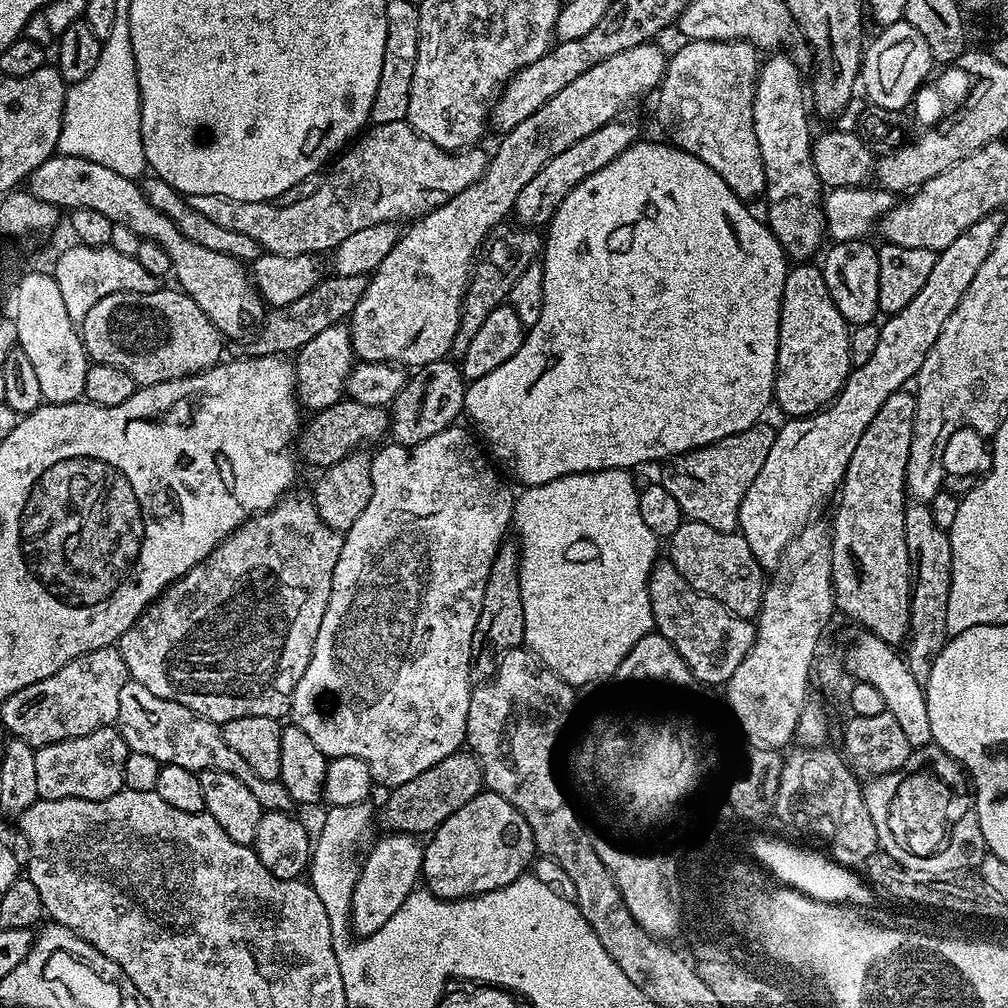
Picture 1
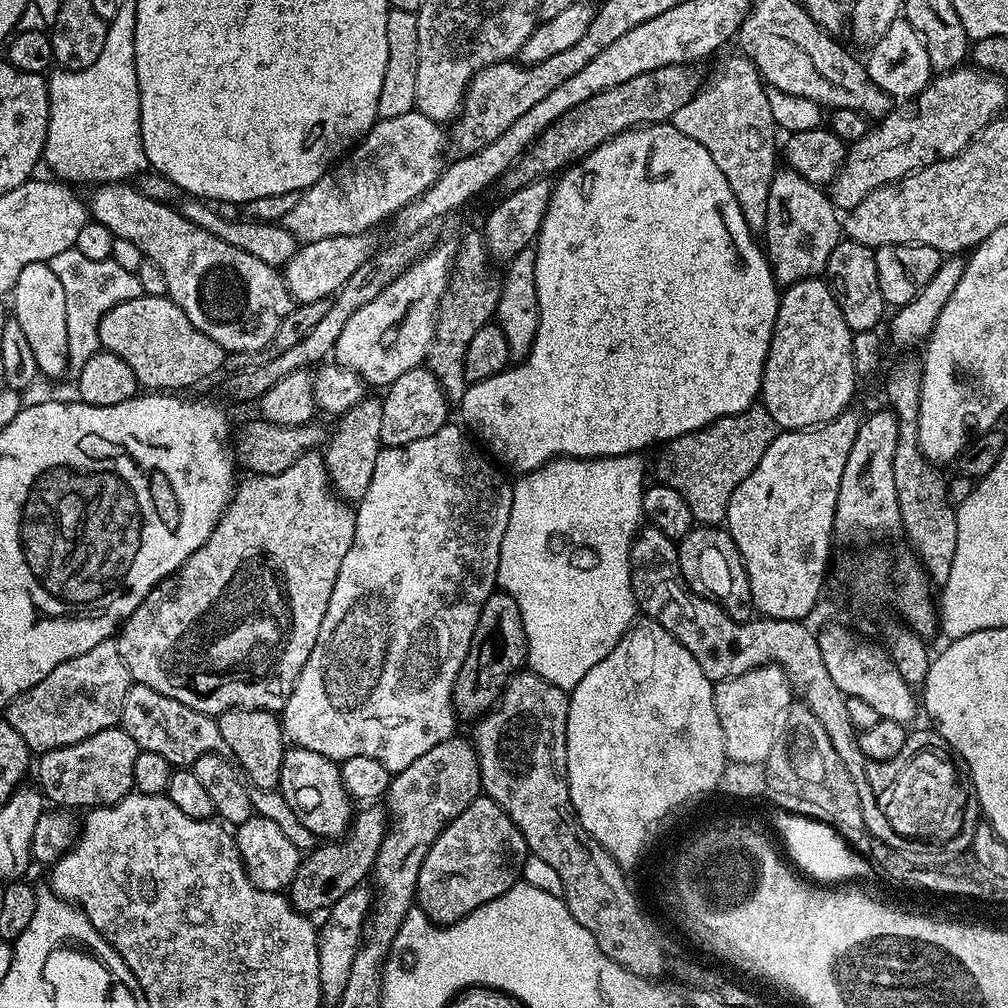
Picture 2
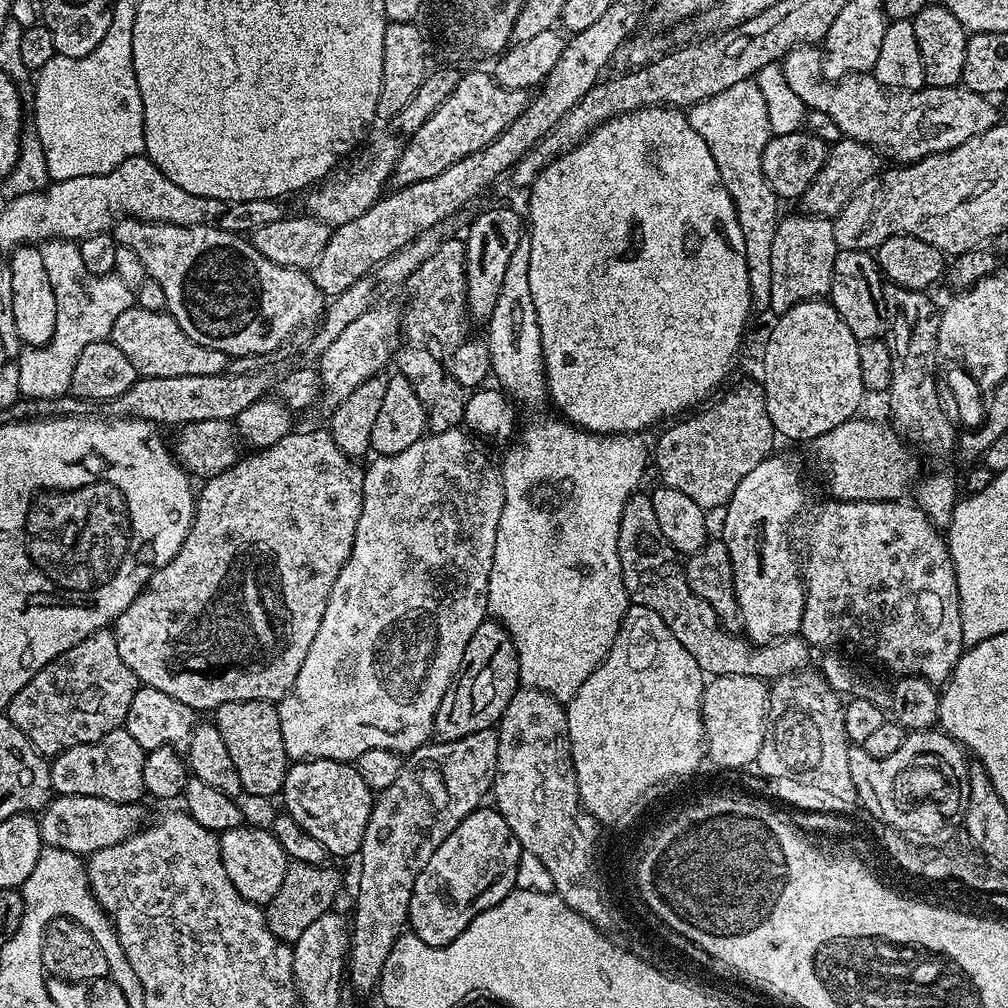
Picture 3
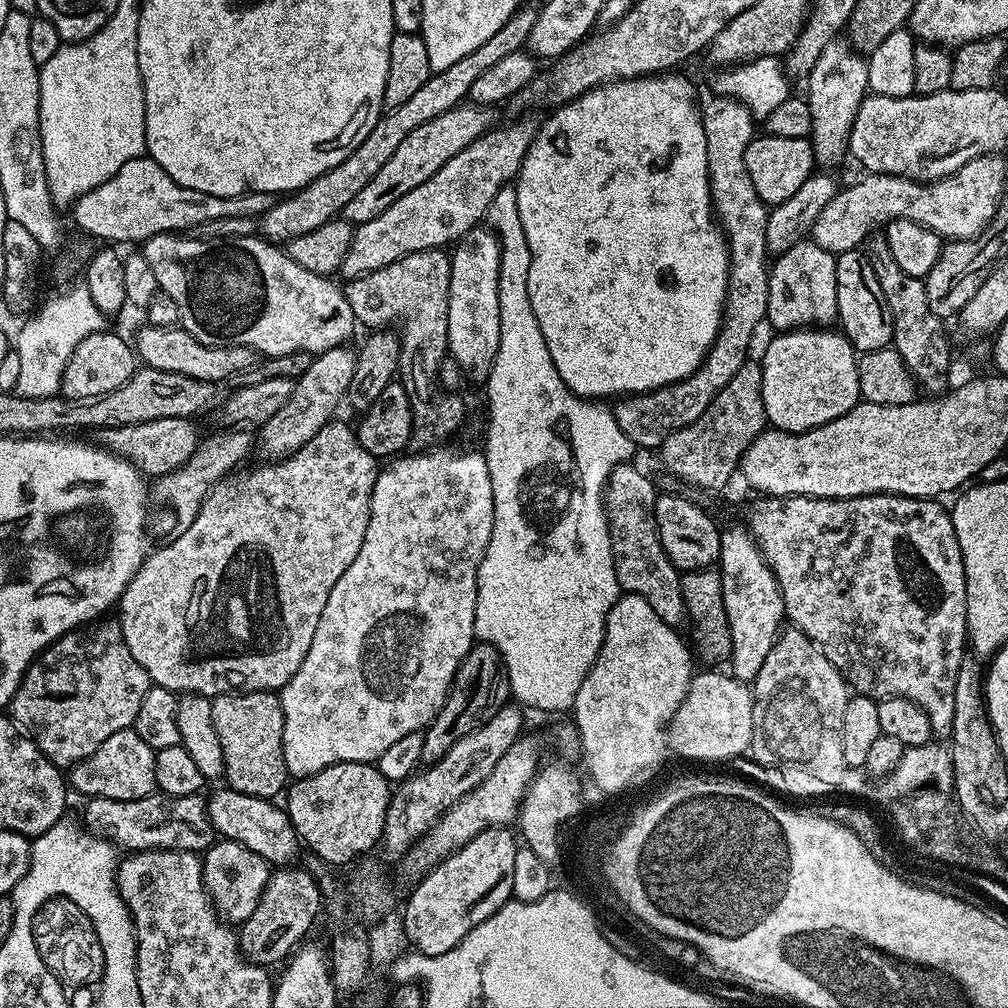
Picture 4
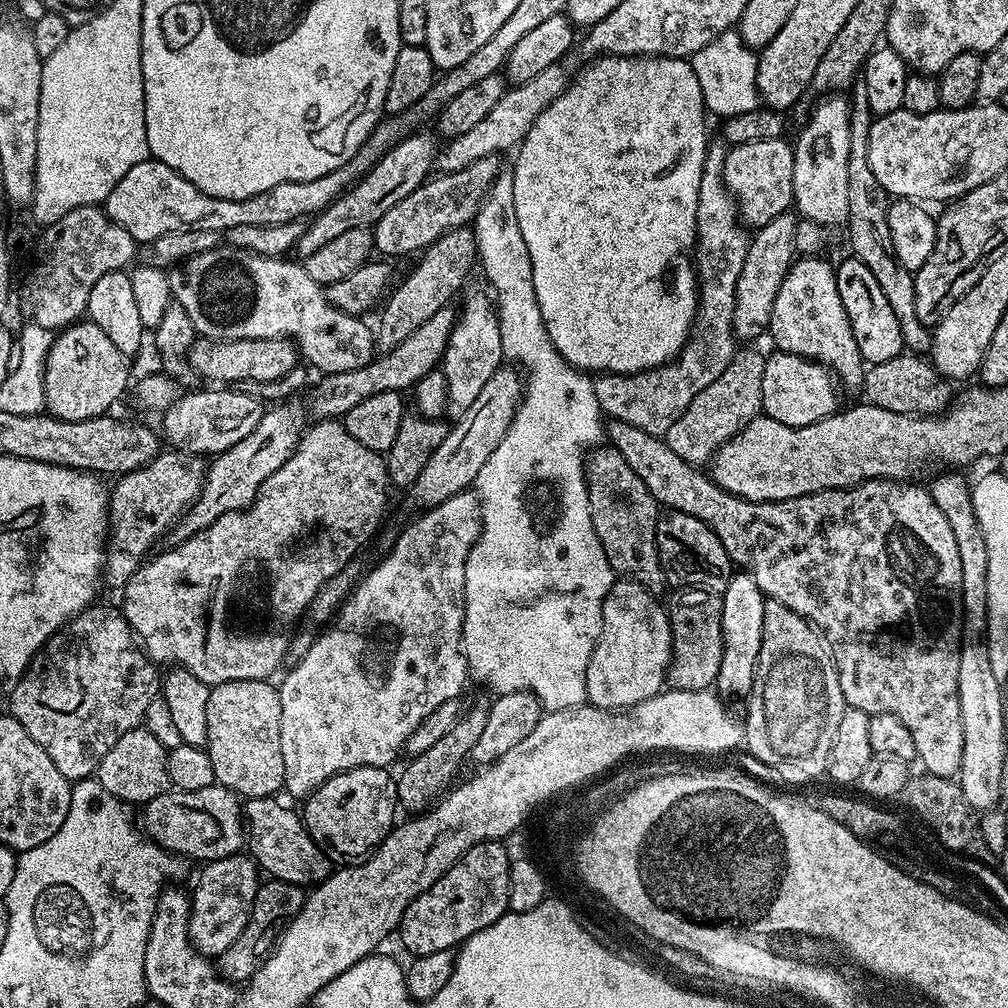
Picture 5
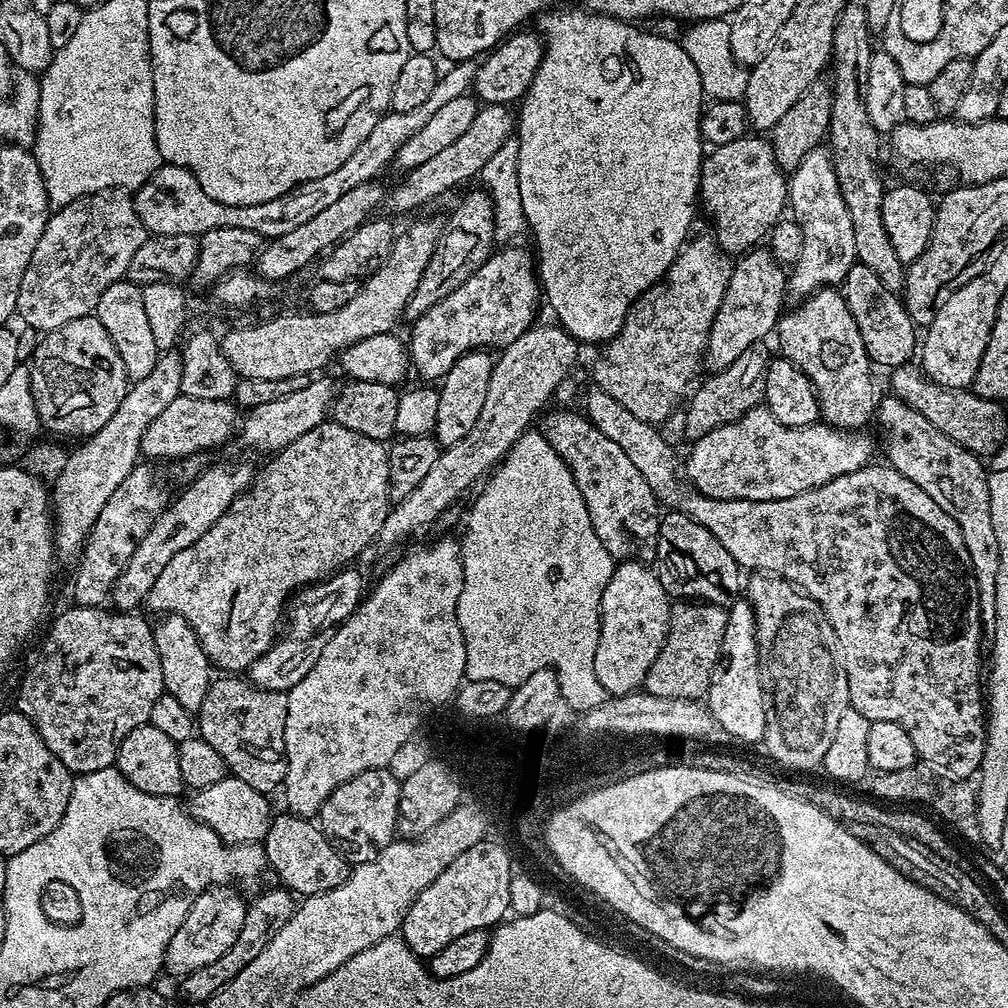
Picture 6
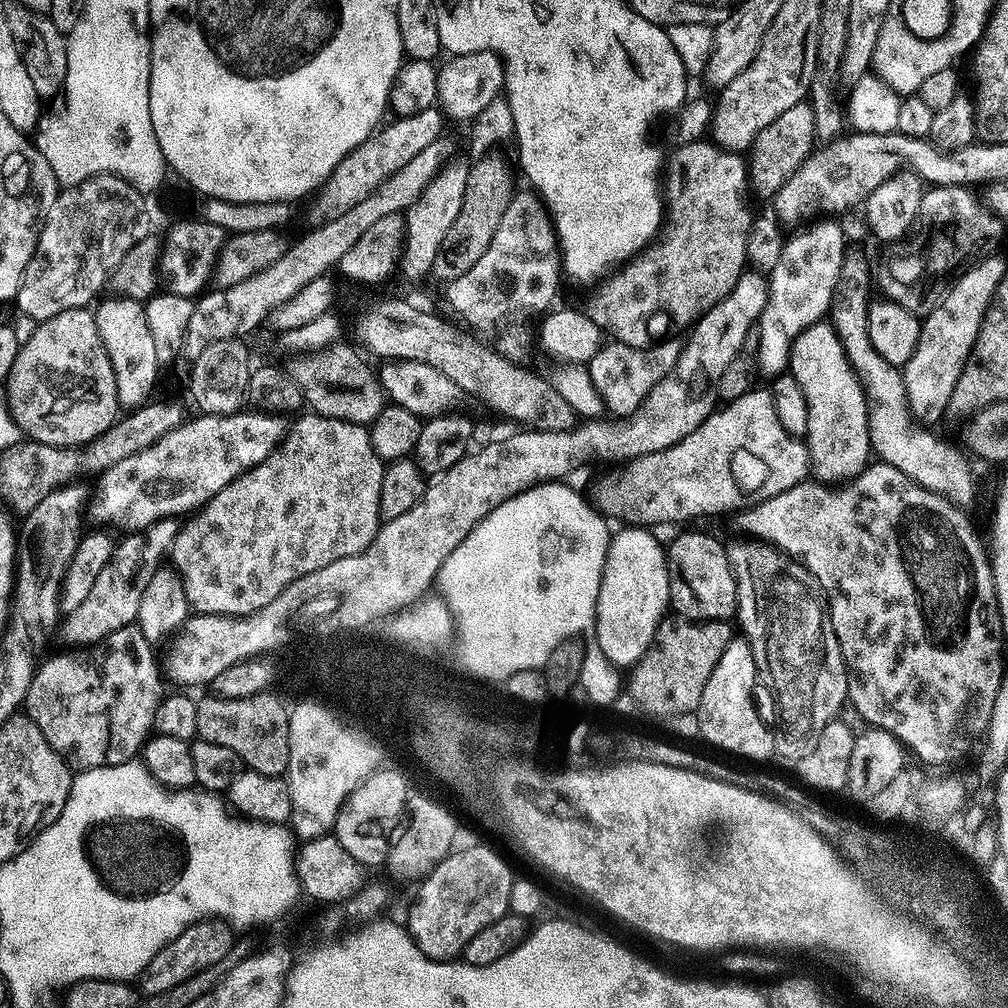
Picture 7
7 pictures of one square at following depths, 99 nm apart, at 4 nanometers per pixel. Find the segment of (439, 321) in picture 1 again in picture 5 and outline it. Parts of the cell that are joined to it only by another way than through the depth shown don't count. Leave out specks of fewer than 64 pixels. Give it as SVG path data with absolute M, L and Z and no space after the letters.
M289 398L283 402L276 402L265 411L262 422L242 442L234 442L230 450L217 452L214 459L207 465L204 473L204 485L196 501L189 506L188 511L176 521L174 527L167 533L169 545L175 546L186 542L194 534L206 530L222 514L242 512L249 508L256 500L258 490L274 470L286 466L286 462L294 454L300 444L300 437L306 431L306 408L299 399Z

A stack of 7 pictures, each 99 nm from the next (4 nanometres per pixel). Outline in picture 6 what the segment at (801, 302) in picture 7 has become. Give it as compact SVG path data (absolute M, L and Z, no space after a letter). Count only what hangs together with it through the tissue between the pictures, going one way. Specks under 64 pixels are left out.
M827 147L810 150L810 154L806 154L806 158L802 158L802 162L791 172L788 204L791 215L800 225L801 252L786 276L787 295L807 298L819 288L843 285L849 270L857 263L854 226L850 226L850 214L834 174L832 153Z

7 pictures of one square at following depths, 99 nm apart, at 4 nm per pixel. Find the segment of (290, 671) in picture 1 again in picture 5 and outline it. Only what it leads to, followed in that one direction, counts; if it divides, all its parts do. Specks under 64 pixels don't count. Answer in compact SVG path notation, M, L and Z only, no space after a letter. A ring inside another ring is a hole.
M322 420L313 423L300 437L300 444L286 462L286 466L274 470L274 474L270 474L270 478L266 478L266 482L262 482L256 500L249 508L242 512L222 514L222 518L218 518L218 522L206 526L206 530L194 534L186 542L169 547L167 549L169 552L145 559L136 573L126 581L122 587L122 594L124 594L122 611L126 622L132 627L132 632L136 635L136 639L140 641L140 647L152 659L153 664L157 666L168 664L167 666L188 668L190 674L194 674L194 678L198 678L210 686L222 682L272 678L272 675L279 670L284 656L286 660L290 652L290 641L294 632L288 627L300 615L303 617L307 613L312 599L318 594L320 587L330 578L334 578L334 574L338 574L338 570L342 570L347 564L353 563L357 559L356 551L375 534L376 527L379 526L380 519L384 516L384 507L388 504L388 488L390 489L388 466L381 453L366 450L366 446L362 446L362 442L358 442L358 438L354 438L354 434L350 434L344 429L340 420ZM267 616L268 628L228 628L228 620L264 620Z

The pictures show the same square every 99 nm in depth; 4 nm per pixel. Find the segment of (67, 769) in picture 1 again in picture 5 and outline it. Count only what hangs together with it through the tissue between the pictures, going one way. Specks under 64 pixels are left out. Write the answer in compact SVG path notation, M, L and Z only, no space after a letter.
M132 728L122 734L122 738L114 742L114 746L110 746L106 758L102 758L102 762L96 767L94 776L103 788L123 800L125 805L146 805L158 798L158 794L169 791L168 749L162 746L162 742L158 742L158 738L154 738L154 734L150 734L148 728Z

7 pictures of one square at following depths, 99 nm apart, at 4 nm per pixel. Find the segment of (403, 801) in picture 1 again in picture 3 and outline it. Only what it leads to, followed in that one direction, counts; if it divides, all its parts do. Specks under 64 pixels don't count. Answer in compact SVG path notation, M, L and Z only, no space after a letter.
M293 860L286 870L286 878L282 878L278 894L274 894L272 901L264 908L264 917L277 938L294 942L317 918L322 918L322 914L333 911L341 892L340 876L332 866Z

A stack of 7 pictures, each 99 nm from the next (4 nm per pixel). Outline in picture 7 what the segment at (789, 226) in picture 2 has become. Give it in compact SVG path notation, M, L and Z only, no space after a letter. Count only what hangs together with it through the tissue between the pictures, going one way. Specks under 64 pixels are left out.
M831 323L811 324L798 333L791 344L788 368L806 398L806 443L811 475L829 486L851 480L870 463L868 400Z

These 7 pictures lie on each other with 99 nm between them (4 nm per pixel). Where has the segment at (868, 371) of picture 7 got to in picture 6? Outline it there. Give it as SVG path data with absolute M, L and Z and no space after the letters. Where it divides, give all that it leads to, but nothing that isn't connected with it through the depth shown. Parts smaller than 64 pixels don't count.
M895 394L881 399L874 413L875 423L880 423L884 435L884 452L887 463L897 468L914 486L926 490L958 526L962 542L972 563L972 577L976 580L976 597L980 603L980 619L984 622L996 618L996 578L998 576L998 542L994 534L994 522L990 514L988 476L981 457L968 452L958 442L946 438L942 430L930 426L913 408L906 406Z

